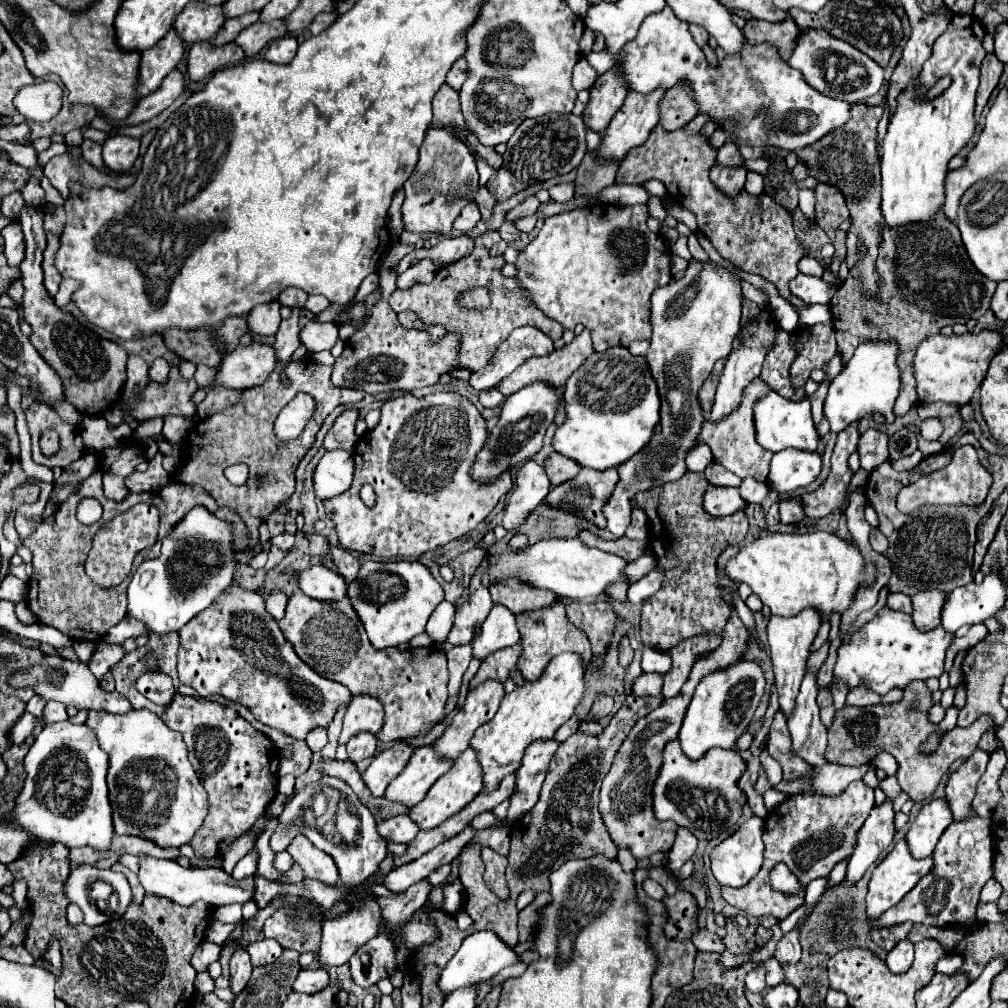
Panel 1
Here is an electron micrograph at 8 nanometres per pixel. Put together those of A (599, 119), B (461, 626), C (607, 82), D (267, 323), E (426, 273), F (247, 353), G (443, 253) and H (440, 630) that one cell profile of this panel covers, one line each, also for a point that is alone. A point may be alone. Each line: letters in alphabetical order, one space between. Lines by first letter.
A C
B
D
E
F
G
H

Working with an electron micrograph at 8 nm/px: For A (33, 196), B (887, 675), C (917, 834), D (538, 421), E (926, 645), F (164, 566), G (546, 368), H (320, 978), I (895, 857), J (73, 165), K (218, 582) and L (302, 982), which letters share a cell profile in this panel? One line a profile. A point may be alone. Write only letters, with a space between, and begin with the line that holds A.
A
B E
C
D
F K
G
H L
I
J

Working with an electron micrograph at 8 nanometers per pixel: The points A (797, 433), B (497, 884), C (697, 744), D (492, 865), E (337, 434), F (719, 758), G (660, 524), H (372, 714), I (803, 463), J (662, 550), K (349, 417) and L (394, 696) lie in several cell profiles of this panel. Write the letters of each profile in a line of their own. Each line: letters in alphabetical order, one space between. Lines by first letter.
A
B D
C
E K
F
G J
H
I
L

